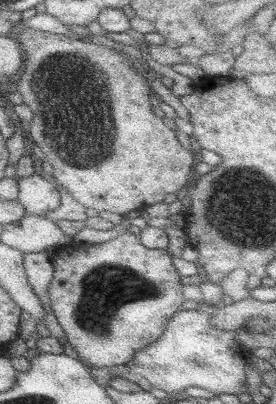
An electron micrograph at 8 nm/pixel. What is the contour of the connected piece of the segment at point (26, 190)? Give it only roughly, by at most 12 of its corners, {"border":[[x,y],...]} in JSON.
{"border":[[44,175],[17,179],[16,200],[27,213],[41,216],[60,202]]}

